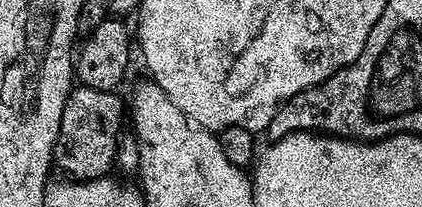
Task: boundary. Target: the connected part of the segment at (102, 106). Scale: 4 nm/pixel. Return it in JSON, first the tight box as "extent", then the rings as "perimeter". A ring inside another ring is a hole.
{"extent":[53,87,125,181],"perimeter":[[[75,87],[67,94],[67,102],[61,115],[61,127],[59,138],[55,141],[53,165],[56,170],[64,169],[68,178],[77,181],[92,181],[98,177],[108,176],[112,172],[117,161],[119,142],[123,121],[125,125],[125,101],[119,98],[120,94],[115,91],[97,91],[93,87]]]}

